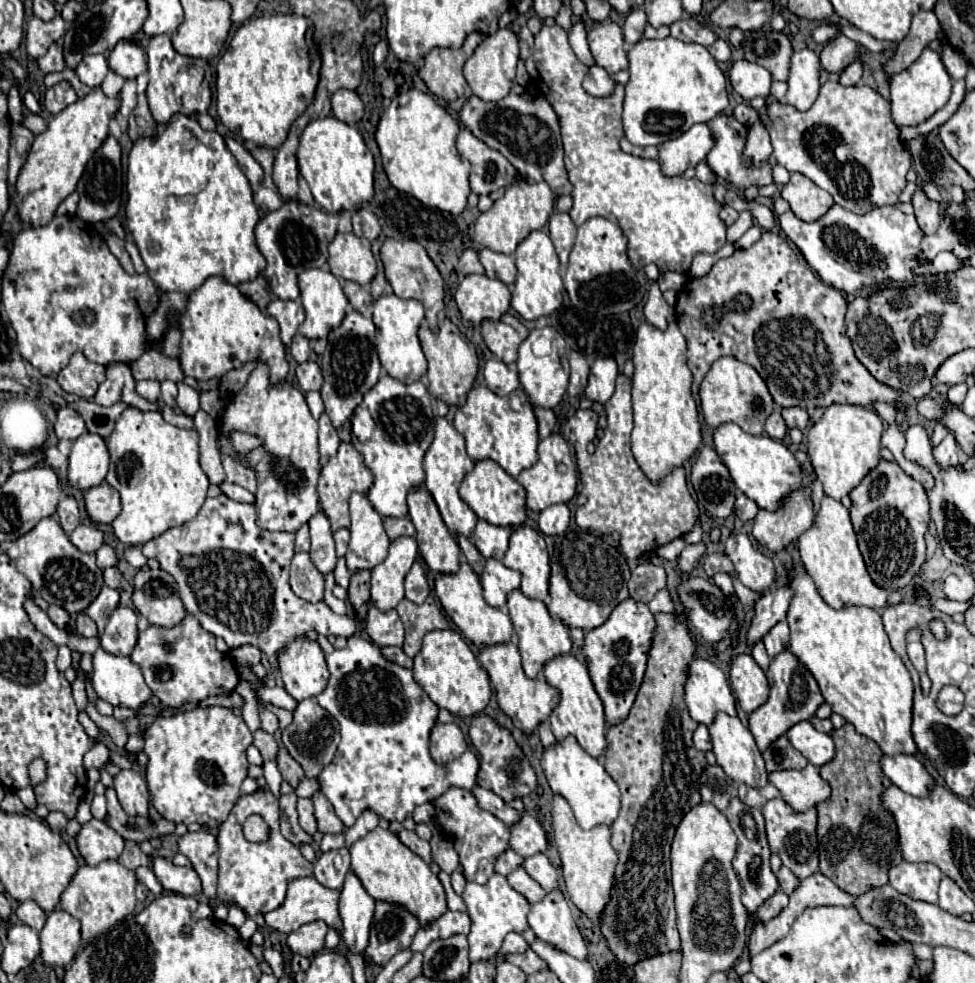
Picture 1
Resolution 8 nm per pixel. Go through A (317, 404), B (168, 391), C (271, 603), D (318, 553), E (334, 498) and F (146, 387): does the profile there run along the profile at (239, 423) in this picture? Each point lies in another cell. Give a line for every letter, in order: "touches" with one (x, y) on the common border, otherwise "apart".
A: touches (309, 408)
B: apart
C: touches (268, 529)
D: touches (312, 516)
E: touches (316, 489)
F: apart

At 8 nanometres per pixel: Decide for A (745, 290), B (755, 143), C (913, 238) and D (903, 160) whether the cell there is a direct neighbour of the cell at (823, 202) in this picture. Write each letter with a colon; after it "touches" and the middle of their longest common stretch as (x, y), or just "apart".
A: apart
B: apart
C: touches (809, 221)
D: touches (815, 183)

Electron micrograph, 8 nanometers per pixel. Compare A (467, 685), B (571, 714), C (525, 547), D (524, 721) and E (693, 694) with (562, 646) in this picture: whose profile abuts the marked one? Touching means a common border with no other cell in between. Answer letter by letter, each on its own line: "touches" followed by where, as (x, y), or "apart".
A: apart
B: touches (552, 660)
C: touches (531, 597)
D: touches (521, 664)
E: apart

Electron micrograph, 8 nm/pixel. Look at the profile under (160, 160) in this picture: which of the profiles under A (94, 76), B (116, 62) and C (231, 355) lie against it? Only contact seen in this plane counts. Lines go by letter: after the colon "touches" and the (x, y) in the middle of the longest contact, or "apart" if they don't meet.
A: apart
B: apart
C: touches (211, 277)

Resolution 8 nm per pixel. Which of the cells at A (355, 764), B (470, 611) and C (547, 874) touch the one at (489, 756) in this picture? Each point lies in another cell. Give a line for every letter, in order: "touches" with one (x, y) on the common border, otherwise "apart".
A: touches (478, 761)
B: apart
C: apart

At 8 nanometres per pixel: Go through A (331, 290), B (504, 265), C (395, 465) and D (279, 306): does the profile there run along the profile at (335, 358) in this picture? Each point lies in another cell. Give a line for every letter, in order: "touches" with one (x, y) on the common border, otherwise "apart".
A: touches (338, 325)
B: apart
C: touches (363, 395)
D: apart

